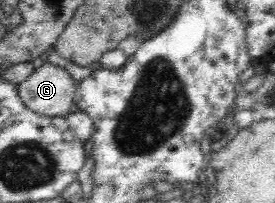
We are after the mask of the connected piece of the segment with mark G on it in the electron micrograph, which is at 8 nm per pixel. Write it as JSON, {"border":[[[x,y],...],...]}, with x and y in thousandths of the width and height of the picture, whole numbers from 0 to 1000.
{"border":[[[160,305],[142,330],[131,330],[87,404],[58,419],[58,438],[65,443],[73,498],[102,542],[116,542],[124,557],[142,552],[167,576],[236,571],[255,542],[255,522],[262,522],[276,414],[240,340]]]}

